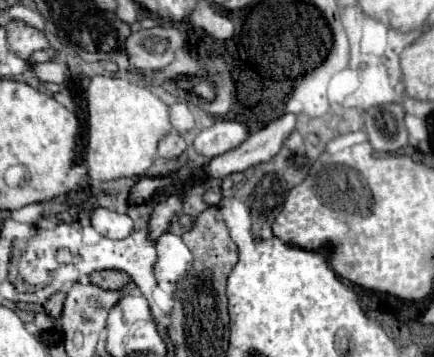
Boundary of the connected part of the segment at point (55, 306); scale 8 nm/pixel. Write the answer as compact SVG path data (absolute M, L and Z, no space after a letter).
M55 293L43 307L45 307L45 313L49 317L53 317L55 321L59 321L61 317L61 311L63 311L63 301L65 301L65 293Z

